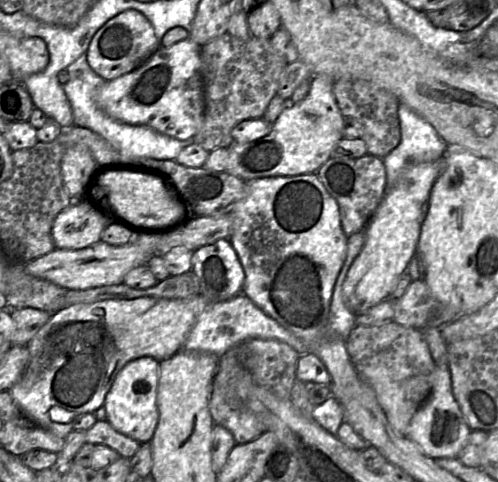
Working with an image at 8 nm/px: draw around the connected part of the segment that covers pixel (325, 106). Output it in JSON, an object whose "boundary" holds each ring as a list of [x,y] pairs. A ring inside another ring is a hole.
{"boundary":[[[314,74],[308,95],[302,101],[288,105],[268,135],[252,142],[234,143],[229,147],[226,172],[244,181],[316,173],[331,158],[331,152],[343,138],[345,117],[333,93],[334,83],[335,79],[331,76]]]}

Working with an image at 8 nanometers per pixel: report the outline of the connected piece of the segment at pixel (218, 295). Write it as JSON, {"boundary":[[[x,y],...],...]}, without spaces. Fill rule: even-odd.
{"boundary":[[[219,239],[192,254],[191,271],[199,282],[199,294],[209,302],[223,302],[242,293],[245,274],[228,239]]]}

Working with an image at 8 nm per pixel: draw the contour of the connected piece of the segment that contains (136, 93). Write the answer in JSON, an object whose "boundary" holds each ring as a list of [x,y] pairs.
{"boundary":[[[191,38],[172,46],[161,47],[141,66],[114,80],[106,81],[97,92],[98,106],[111,118],[132,125],[147,126],[155,131],[186,140],[202,128],[205,114],[205,94],[202,78],[201,46]]]}

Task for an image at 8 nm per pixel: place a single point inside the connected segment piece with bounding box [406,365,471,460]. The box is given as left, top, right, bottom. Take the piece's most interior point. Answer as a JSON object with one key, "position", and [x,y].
{"position":[438,427]}

